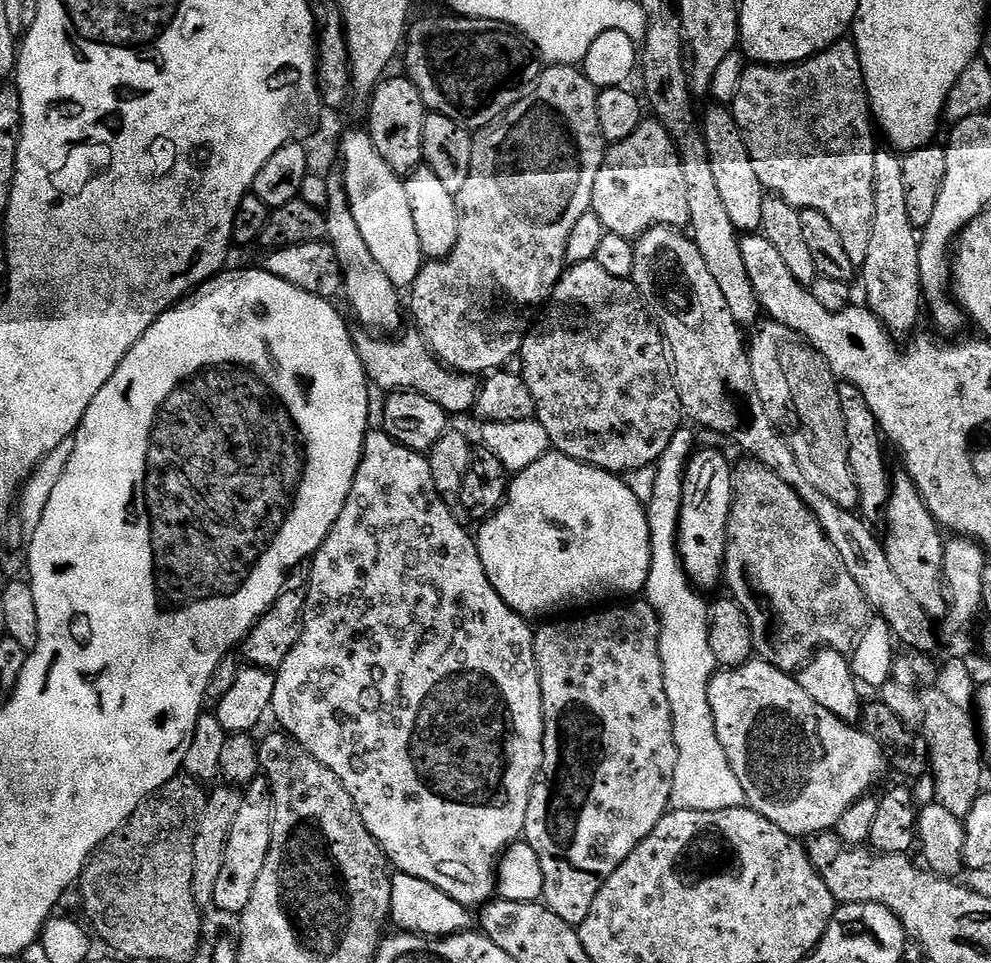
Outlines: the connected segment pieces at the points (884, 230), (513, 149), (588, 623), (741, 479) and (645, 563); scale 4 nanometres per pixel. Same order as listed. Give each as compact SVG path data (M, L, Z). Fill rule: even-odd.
M877 151L874 158L874 222L870 230L870 250L862 266L862 280L864 276L866 306L889 332L904 338L917 331L920 304L924 300L924 290L920 287L920 236L906 210L903 159L895 151L887 151Z
M554 64L545 67L540 73L539 80L531 85L528 97L517 99L516 105L508 111L505 116L495 120L492 124L479 129L472 137L472 145L474 146L474 155L470 158L470 178L466 178L466 186L462 186L460 192L455 193L456 209L458 210L458 242L454 242L454 250L443 260L428 260L424 267L421 268L418 278L414 278L410 295L412 295L412 316L416 319L414 324L415 331L424 337L424 343L427 344L429 352L440 361L446 368L452 369L453 372L462 372L465 374L477 374L476 372L484 372L483 374L491 374L497 370L503 369L507 360L515 361L520 355L520 348L524 345L524 338L528 335L534 321L537 319L538 313L541 311L542 305L551 297L554 286L560 281L560 276L566 271L566 242L570 238L570 230L574 230L578 218L582 218L582 214L590 211L592 206L592 195L594 194L594 178L598 178L598 170L602 170L604 165L604 157L606 155L606 141L602 130L598 126L598 89L590 82L590 78L586 78L586 74L579 67L571 64Z
M636 598L631 602L621 604L624 604L621 608L608 608L605 612L592 610L589 616L580 616L577 620L560 620L564 618L556 618L551 622L544 622L544 625L540 629L537 627L534 632L534 654L536 655L536 665L538 666L540 685L542 686L542 702L544 703L544 753L542 754L540 772L536 775L536 781L530 794L530 806L526 810L526 826L524 827L523 839L527 841L530 847L534 848L534 853L538 854L538 862L542 866L543 881L545 882L544 895L542 897L543 903L551 912L558 914L558 918L562 918L562 922L573 926L578 926L586 918L586 914L590 914L590 906L594 906L594 898L598 898L598 890L602 890L602 886L610 878L610 874L614 874L614 870L618 870L618 866L622 866L622 862L626 862L626 858L630 858L632 851L651 834L654 826L658 826L658 822L662 819L664 813L669 811L672 802L672 787L674 786L674 770L678 766L678 746L674 742L674 722L672 721L670 702L666 698L664 663L660 657L660 619L656 611L648 605L647 599Z
M751 458L736 464L731 474L731 490L732 504L731 514L728 519L727 526L727 550L724 554L724 575L725 585L728 584L731 597L739 601L743 609L746 610L747 617L750 618L752 645L755 653L767 661L768 664L774 665L778 669L782 669L788 673L788 659L794 658L800 665L813 655L814 647L808 640L804 640L804 636L849 636L852 642L859 640L860 635L864 633L864 628L868 625L870 619L870 609L866 598L862 598L862 590L858 586L858 582L854 582L853 576L847 572L846 566L842 563L842 558L838 558L838 550L834 550L834 546L830 546L830 542L826 538L826 534L822 530L822 526L818 526L818 522L814 518L814 514L802 502L802 498L794 489L786 485L786 482L779 478L773 471L766 469L756 460ZM764 597L768 600L768 610L763 603Z
M550 450L538 462L532 466L526 466L526 470L515 473L511 477L508 493L504 496L504 504L493 516L488 517L479 525L480 533L475 533L476 549L482 558L482 566L498 593L509 606L520 616L533 618L532 616L544 615L544 618L553 614L560 614L563 608L576 608L579 604L592 603L596 606L599 600L607 596L624 596L620 598L632 598L643 593L648 587L648 575L650 574L650 526L648 525L648 509L645 501L634 498L634 490L630 490L627 479L621 478L617 473L607 472L601 468L595 468L589 464L578 462L566 454Z

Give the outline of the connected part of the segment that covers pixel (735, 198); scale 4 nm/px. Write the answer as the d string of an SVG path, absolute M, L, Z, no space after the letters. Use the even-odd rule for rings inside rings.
M713 106L702 116L702 131L710 166L714 170L714 183L722 197L725 209L730 213L730 222L734 222L736 231L741 234L756 234L762 226L762 202L766 190L754 171L754 162L746 150L746 142L736 125L731 111L724 106Z

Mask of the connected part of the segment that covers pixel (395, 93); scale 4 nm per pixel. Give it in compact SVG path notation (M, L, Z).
M389 75L372 89L370 93L372 105L368 108L366 131L374 142L378 154L382 154L384 161L404 178L415 168L421 167L424 159L422 122L426 109L422 102L422 94L418 94L414 82L408 79L407 75L399 75Z

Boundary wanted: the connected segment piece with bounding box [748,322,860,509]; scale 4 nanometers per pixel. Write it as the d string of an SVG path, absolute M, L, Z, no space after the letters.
M775 322L762 324L750 336L748 361L752 364L754 386L766 414L788 439L798 466L802 466L802 474L806 474L826 498L838 502L838 506L855 509L860 499L850 470L846 422L842 418L836 377L822 354L815 352L799 332Z

